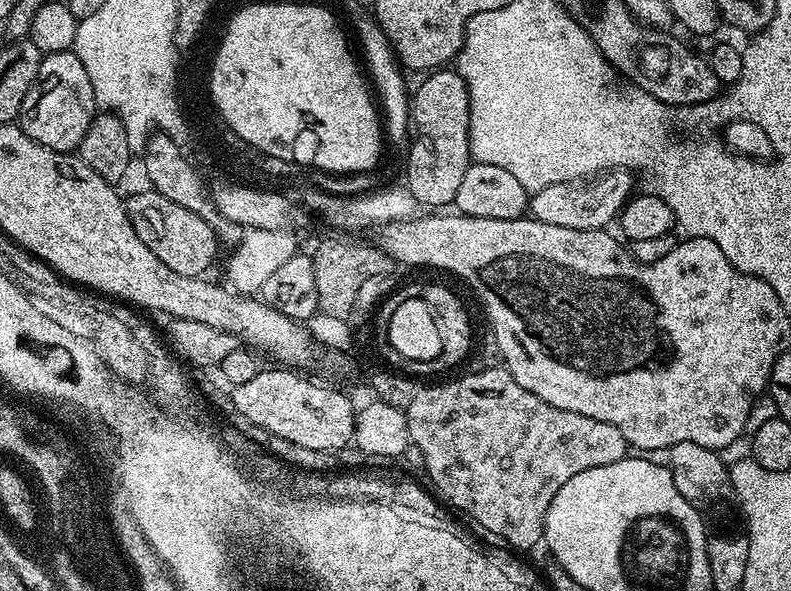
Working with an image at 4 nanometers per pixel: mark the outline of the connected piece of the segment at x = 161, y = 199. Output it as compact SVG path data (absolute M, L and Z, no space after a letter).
M151 190L136 192L132 197L127 197L126 207L138 238L142 238L142 242L150 246L150 250L154 250L154 254L158 254L158 258L166 262L170 270L174 270L174 274L203 277L207 273L204 271L211 266L216 256L218 237L205 220L198 218L198 214Z

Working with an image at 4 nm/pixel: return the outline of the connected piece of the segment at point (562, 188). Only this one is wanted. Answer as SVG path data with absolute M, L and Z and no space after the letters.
M623 168L605 170L591 178L567 180L531 193L530 216L550 226L566 226L570 230L590 230L609 227L608 223L619 217L620 211L633 195L631 171Z

